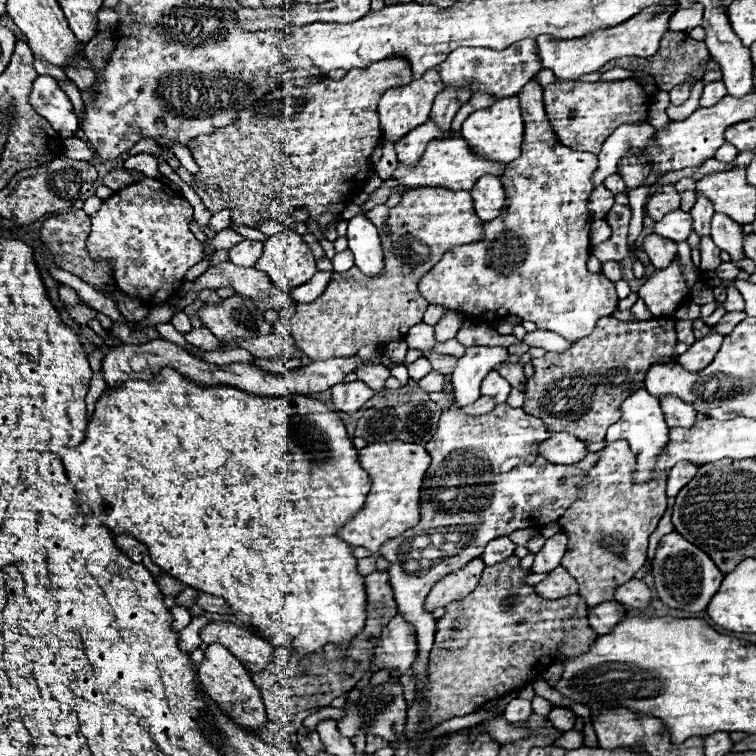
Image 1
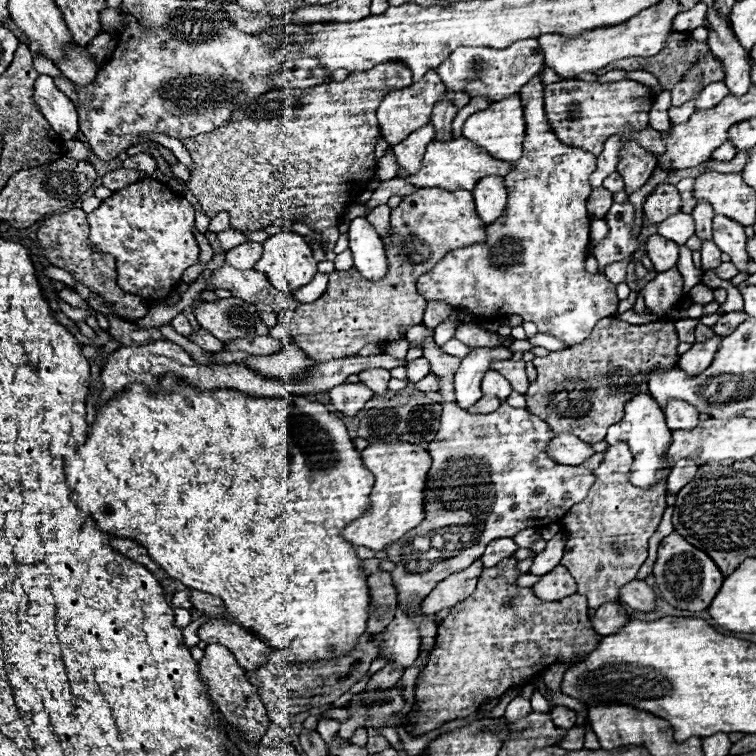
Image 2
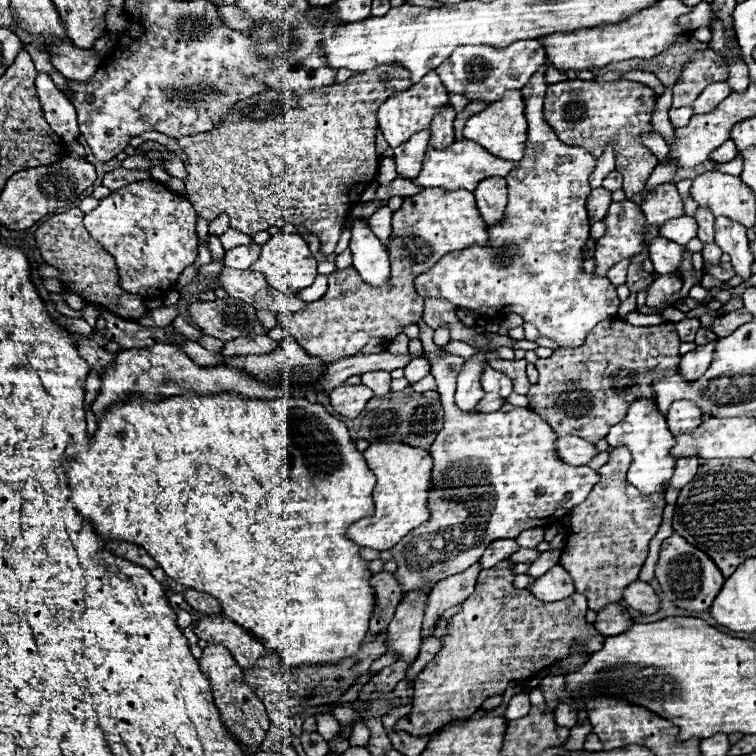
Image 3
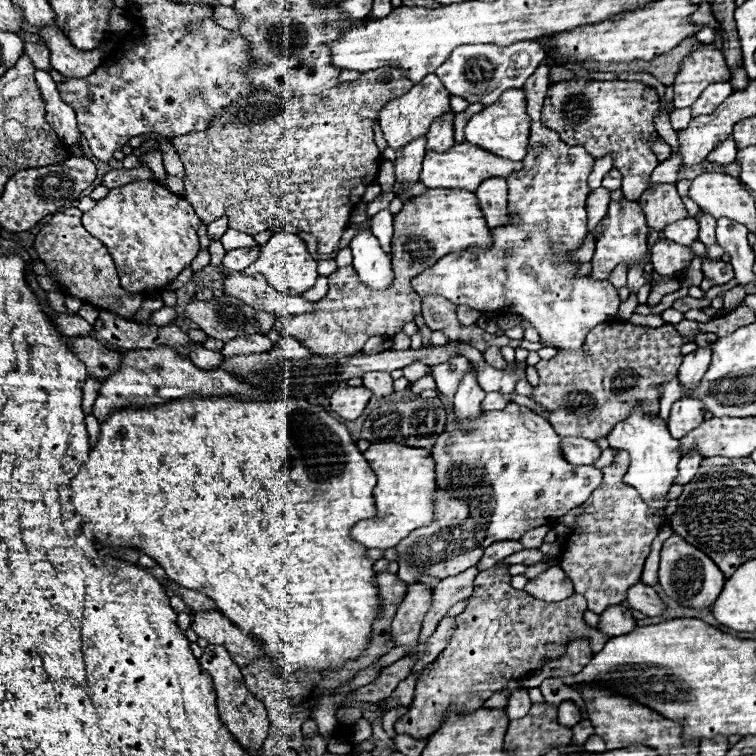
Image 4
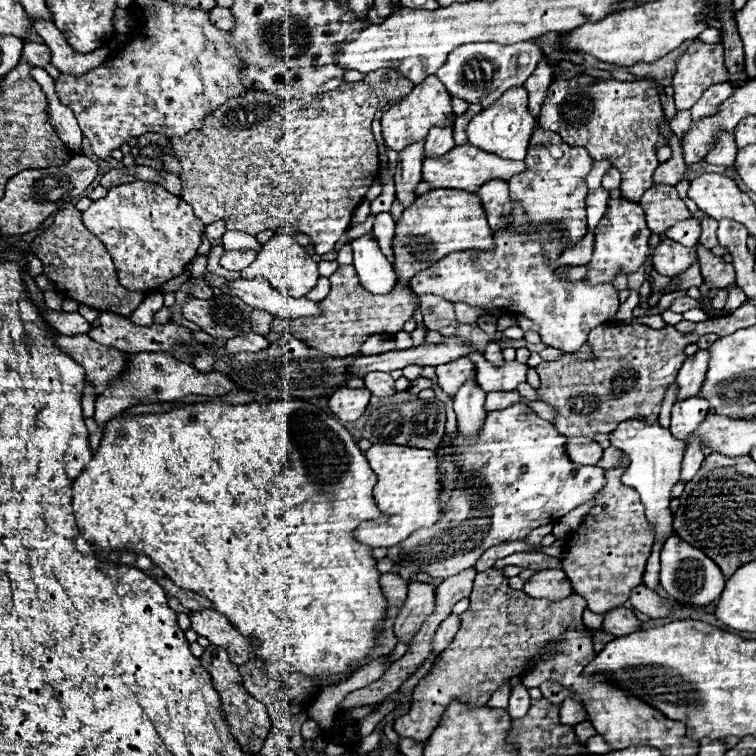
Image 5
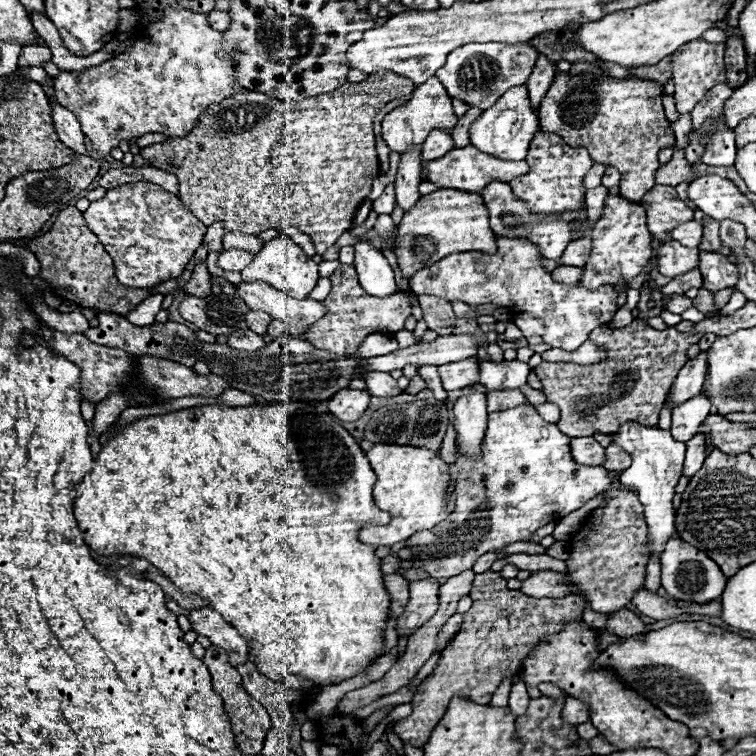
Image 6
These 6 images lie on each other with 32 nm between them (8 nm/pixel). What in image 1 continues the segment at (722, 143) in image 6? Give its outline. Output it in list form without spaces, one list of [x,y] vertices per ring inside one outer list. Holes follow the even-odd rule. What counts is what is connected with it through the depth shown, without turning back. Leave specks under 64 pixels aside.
[[[724,144],[718,152],[716,152],[716,160],[720,160],[720,162],[734,162],[734,158],[738,156],[738,150],[736,148],[732,148],[732,144]]]

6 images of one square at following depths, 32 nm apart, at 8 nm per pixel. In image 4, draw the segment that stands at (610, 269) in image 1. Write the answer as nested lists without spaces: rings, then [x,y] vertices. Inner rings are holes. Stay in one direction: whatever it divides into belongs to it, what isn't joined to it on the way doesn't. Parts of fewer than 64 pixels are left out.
[[[624,264],[618,265],[610,274],[609,282],[616,288],[625,287],[627,284],[627,268]]]

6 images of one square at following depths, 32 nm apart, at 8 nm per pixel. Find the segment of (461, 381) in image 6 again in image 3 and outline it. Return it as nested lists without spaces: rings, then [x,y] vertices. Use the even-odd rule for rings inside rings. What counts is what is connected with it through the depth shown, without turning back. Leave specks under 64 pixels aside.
[[[420,324],[420,328],[422,328],[424,356],[430,360],[432,376],[438,382],[440,402],[448,412],[444,412],[442,432],[436,436],[436,440],[430,446],[430,456],[434,458],[432,494],[428,502],[430,518],[428,522],[408,532],[398,544],[390,548],[392,560],[398,564],[394,578],[402,584],[402,596],[408,596],[414,590],[428,594],[438,580],[444,580],[446,576],[452,576],[456,572],[464,572],[474,562],[478,562],[480,556],[484,554],[484,548],[494,540],[516,538],[522,530],[556,524],[562,516],[568,514],[568,510],[584,502],[592,486],[600,480],[596,470],[588,466],[568,466],[560,462],[554,456],[554,442],[558,436],[540,416],[536,416],[528,408],[516,408],[505,403],[499,411],[490,414],[460,412],[454,404],[454,390],[456,390],[456,376],[464,364],[464,358],[452,354],[436,356],[436,344],[432,342],[432,328],[428,328],[426,324]]]

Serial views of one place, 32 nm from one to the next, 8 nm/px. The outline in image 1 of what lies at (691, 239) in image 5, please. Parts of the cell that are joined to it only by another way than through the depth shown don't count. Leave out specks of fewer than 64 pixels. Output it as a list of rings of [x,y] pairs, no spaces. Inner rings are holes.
[[[682,210],[670,212],[662,220],[654,222],[654,232],[674,242],[686,240],[688,234],[692,232],[692,218],[688,216],[688,212],[682,212]]]

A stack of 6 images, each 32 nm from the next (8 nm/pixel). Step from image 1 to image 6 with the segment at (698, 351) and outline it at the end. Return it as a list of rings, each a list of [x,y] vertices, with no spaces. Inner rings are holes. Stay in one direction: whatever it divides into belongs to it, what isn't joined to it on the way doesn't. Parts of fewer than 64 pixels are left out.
[[[700,352],[694,360],[688,360],[684,364],[684,368],[676,376],[676,382],[672,384],[672,406],[678,406],[702,392],[706,368],[708,368],[706,352]]]

